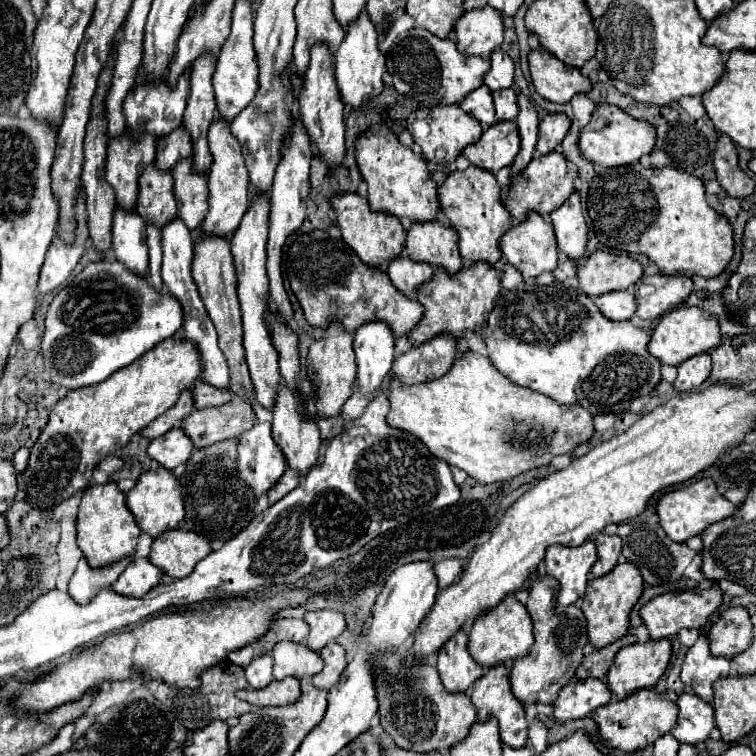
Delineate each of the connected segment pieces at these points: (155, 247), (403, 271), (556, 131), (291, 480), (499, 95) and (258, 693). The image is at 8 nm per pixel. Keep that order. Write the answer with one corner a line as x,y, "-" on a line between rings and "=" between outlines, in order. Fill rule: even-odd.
150,226
146,230
148,230
148,246
150,246
150,282
156,288
156,292
164,292
160,278
160,234
=
400,256
388,264
388,276
396,290
400,290
404,296
412,296
424,282
434,276
434,270
432,266
414,262
408,256
=
546,114
540,120
540,138
536,144
536,152
550,154
570,130
570,118
566,114
=
288,468
288,470
284,472
284,476
280,478
280,482
268,492
268,502
270,502
270,504
278,502
278,500
284,498
288,492
292,492
298,484
300,484
300,474
298,474
296,470
=
506,88
492,92
494,94
494,106
496,106
496,118
498,120
516,120
518,114
518,102
516,102
516,90
=
296,678
274,680
266,688
260,690
240,690
238,698
254,704
254,706
288,706
300,698
300,682

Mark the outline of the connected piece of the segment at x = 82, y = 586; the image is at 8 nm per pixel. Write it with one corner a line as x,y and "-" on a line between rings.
82,558
78,562
78,568
74,572
74,576
70,578
68,582
68,594
78,602
78,604
88,604
96,594
98,590
102,588
110,588
112,582
116,582
116,578
122,574
122,570
128,566
130,558
122,560
122,562
116,562
112,566
106,566
106,568
90,568
86,558

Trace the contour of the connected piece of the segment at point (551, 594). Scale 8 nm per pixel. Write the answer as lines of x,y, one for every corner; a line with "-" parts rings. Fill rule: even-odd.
544,576
530,584
528,598
528,614
534,622
534,644
524,658
518,658
510,670
510,684
514,696
524,704
554,704
562,686
566,686
572,678
580,662
584,660
584,646
588,644
586,634
586,618
580,608
568,606
560,616
554,614
556,606
556,590
558,582

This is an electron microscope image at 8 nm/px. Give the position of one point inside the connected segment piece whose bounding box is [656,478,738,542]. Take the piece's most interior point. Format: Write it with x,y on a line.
688,511

